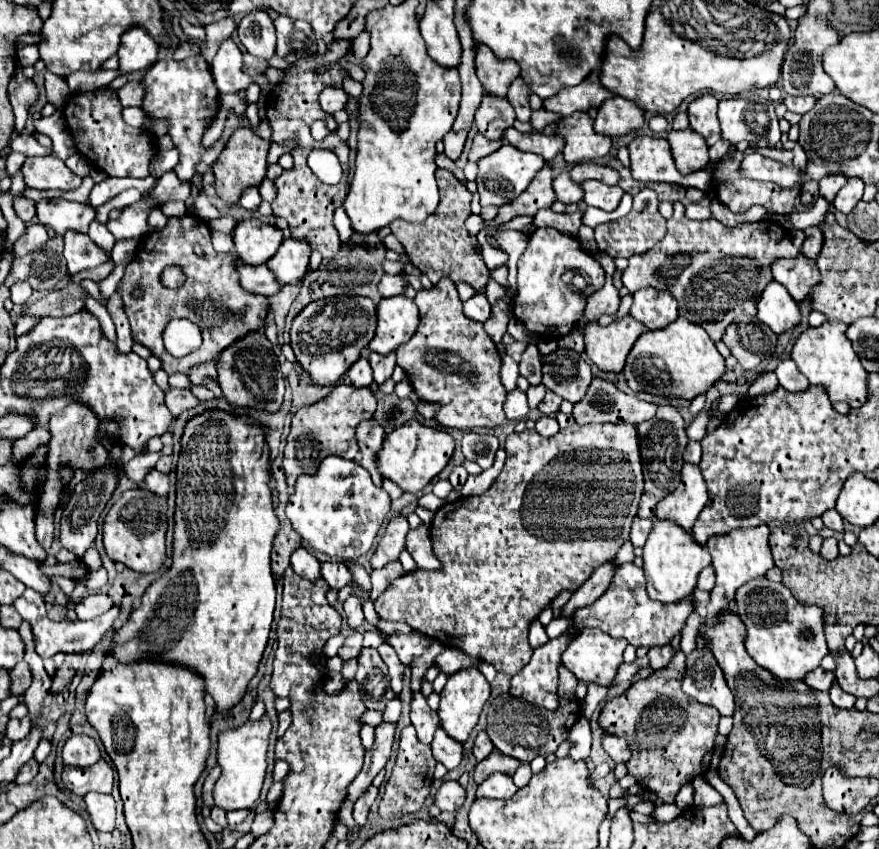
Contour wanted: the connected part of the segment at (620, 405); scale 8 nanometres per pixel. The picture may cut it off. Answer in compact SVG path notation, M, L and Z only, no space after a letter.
M593 378L587 388L587 396L579 404L573 404L573 418L577 424L637 424L653 418L655 412L655 404L643 402L633 394L625 394L613 382L603 378Z

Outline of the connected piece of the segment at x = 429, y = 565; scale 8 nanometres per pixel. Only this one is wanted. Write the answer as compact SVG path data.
M423 524L417 530L409 530L407 534L407 550L417 562L417 568L427 568L427 570L437 570L439 560L431 550L431 538L429 538L429 526Z

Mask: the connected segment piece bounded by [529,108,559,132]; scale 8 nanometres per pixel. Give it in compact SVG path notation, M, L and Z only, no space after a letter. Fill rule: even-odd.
M541 108L541 110L535 110L535 112L531 114L529 124L533 126L535 132L543 132L543 128L545 128L547 124L557 122L557 120L559 120L559 116L555 116L555 114L547 114L547 112L543 112L543 108Z

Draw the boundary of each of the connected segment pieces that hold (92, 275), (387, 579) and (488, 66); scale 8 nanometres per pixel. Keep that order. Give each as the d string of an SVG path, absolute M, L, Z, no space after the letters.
M107 262L98 267L83 270L73 276L70 276L69 282L80 284L83 279L87 278L95 282L99 282L99 280L103 280L103 278L106 278L111 273L114 267L115 264L113 262Z
M399 560L387 564L383 570L371 570L371 582L373 582L373 588L371 588L371 598L375 600L395 578L403 576L403 566Z
M485 44L477 46L475 68L483 84L483 92L495 96L505 96L513 78L519 76L519 66L515 60L495 60L493 52Z

